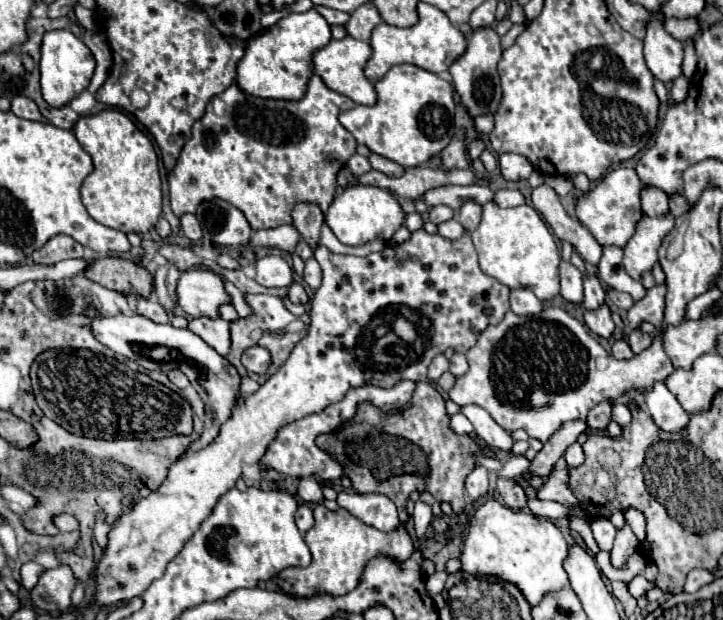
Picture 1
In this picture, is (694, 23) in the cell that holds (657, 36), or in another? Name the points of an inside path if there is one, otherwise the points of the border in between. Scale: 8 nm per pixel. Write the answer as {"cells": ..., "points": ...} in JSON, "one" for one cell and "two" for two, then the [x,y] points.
{"cells":"two","points":[[657,15],[662,21],[666,32],[675,39],[685,43]]}

